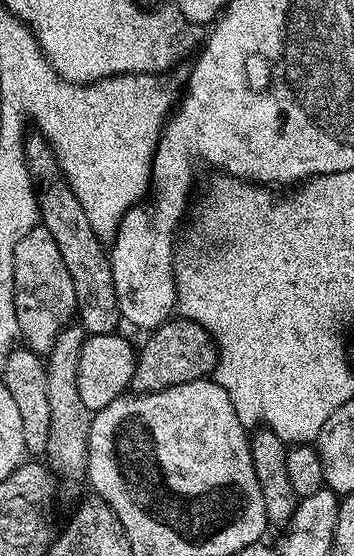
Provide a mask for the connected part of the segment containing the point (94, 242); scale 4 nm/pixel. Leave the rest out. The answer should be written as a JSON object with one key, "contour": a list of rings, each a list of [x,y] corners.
{"contour":[[[32,135],[24,143],[24,159],[29,173],[38,186],[38,217],[45,227],[54,235],[58,251],[62,251],[62,263],[74,279],[76,296],[76,317],[78,324],[88,335],[106,335],[115,333],[122,325],[120,301],[116,297],[116,288],[112,279],[112,262],[106,252],[105,242],[90,227],[78,195],[68,186],[51,145],[39,135]]]}

